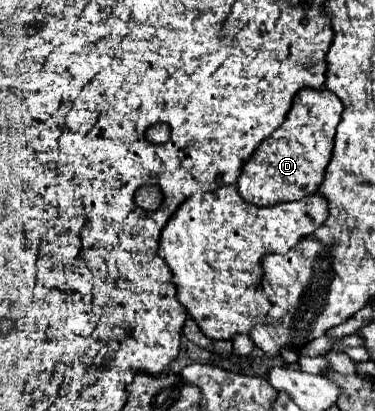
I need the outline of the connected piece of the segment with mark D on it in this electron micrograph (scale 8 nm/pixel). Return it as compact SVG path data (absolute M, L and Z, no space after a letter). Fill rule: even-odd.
M301 89L293 99L283 125L257 147L237 181L239 195L257 207L303 199L319 189L331 161L335 129L341 121L343 103L331 91Z

